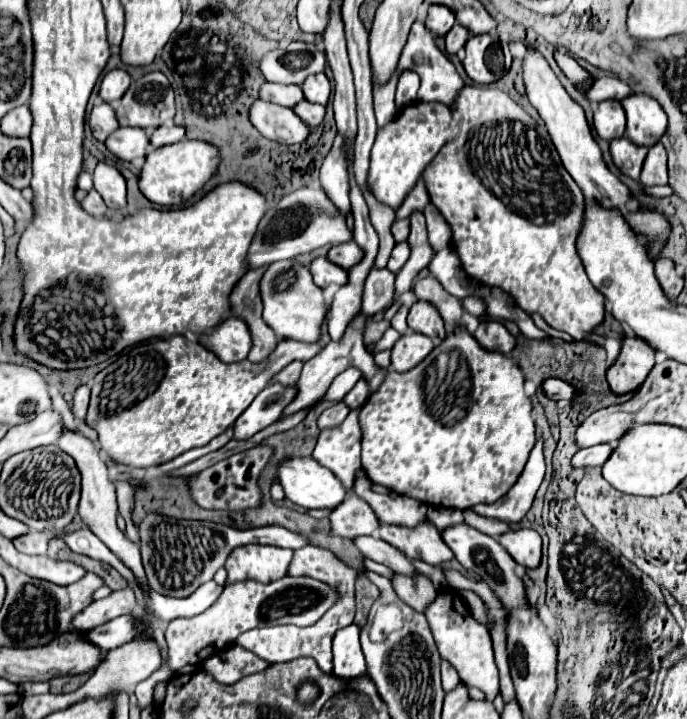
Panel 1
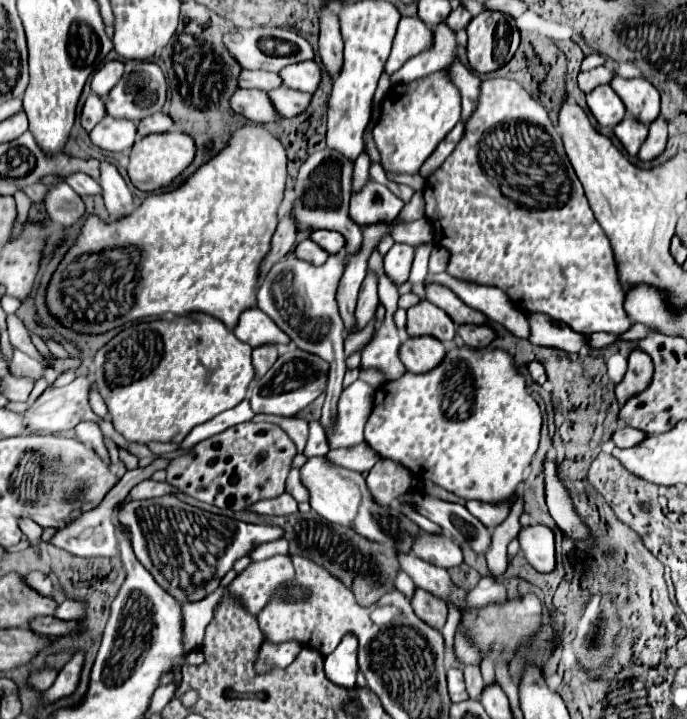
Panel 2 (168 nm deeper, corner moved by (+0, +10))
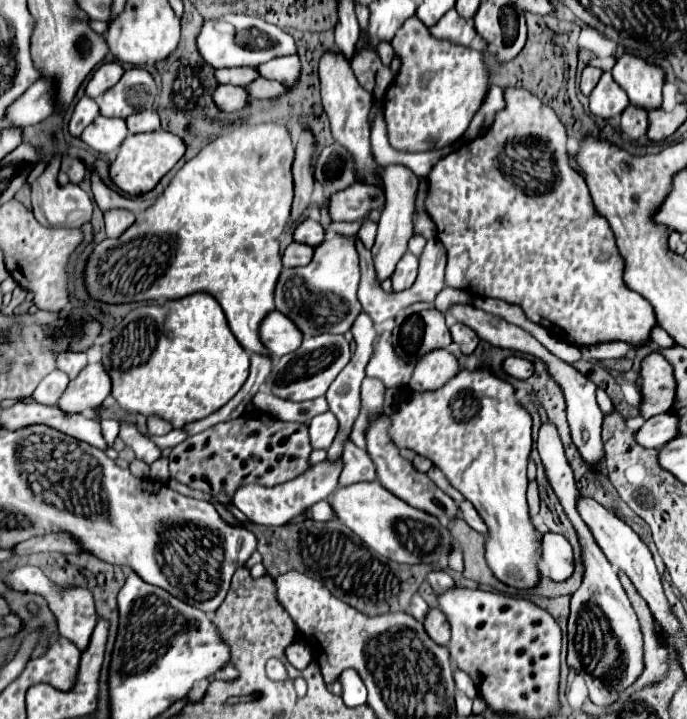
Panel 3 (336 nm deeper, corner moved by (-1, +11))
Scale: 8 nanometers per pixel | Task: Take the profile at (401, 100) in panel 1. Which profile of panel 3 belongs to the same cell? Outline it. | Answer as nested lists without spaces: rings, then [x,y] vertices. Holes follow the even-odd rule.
[[[455,9],[447,11],[443,15],[443,19],[431,27],[431,33],[437,37],[437,39],[451,39],[453,43],[461,43],[461,45],[471,45],[471,41],[475,39],[475,25],[473,25],[473,19],[463,19]]]

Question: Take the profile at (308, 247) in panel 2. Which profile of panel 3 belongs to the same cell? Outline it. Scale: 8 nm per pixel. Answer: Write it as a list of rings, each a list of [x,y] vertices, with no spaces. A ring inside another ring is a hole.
[[[291,243],[283,253],[283,267],[299,267],[307,265],[313,257],[313,249],[301,243]]]

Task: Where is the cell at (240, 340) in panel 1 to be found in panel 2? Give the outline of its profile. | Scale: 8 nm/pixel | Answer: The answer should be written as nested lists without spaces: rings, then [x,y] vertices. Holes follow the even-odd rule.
[[[250,308],[240,314],[236,328],[232,334],[240,340],[250,344],[252,348],[262,346],[262,344],[288,344],[290,338],[260,310],[260,308]]]

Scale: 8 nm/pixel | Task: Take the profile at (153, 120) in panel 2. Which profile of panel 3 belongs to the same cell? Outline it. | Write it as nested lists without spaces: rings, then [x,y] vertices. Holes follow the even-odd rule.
[[[139,111],[125,119],[129,133],[147,133],[147,131],[159,131],[159,115],[155,111]]]

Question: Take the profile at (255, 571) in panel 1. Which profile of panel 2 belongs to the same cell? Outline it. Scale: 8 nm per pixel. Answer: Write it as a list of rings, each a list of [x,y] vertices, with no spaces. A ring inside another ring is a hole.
[[[280,538],[280,540],[272,540],[272,542],[266,542],[266,544],[260,544],[256,546],[248,558],[252,562],[258,562],[258,560],[266,560],[266,558],[272,558],[272,556],[278,556],[278,554],[288,554],[288,542],[286,538]]]

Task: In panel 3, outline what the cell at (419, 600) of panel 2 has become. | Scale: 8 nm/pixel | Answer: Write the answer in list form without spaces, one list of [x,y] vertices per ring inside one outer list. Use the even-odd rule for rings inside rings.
[[[431,609],[425,617],[425,631],[427,635],[431,635],[431,639],[437,645],[447,645],[449,637],[451,637],[451,629],[449,629],[449,621],[447,617],[439,611],[439,609]]]

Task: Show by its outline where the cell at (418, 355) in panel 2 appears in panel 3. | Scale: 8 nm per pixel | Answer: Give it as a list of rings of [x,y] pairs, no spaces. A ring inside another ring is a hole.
[[[439,349],[439,351],[427,353],[415,365],[413,377],[409,381],[409,389],[435,391],[435,389],[443,387],[447,381],[451,381],[451,377],[455,377],[455,373],[459,373],[459,363],[449,351]]]

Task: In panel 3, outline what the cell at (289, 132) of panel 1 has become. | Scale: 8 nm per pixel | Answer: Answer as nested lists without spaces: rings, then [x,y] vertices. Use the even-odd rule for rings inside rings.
[[[219,85],[219,87],[215,87],[215,93],[213,93],[215,105],[225,113],[243,109],[247,105],[247,97],[249,97],[247,91],[243,87],[235,87],[235,85]]]

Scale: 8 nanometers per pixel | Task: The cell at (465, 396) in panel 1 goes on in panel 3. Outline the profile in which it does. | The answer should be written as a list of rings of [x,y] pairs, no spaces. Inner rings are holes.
[[[487,369],[459,371],[457,377],[437,391],[411,393],[409,401],[401,403],[397,413],[391,415],[389,433],[397,447],[409,447],[419,455],[429,457],[445,473],[451,485],[479,511],[489,529],[485,539],[485,561],[491,573],[501,583],[519,591],[535,587],[541,579],[537,563],[543,535],[531,523],[525,499],[527,459],[531,453],[531,415],[515,401],[515,389]]]

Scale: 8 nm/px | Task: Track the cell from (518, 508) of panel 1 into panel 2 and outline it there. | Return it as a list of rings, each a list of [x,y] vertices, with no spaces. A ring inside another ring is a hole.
[[[520,490],[514,492],[514,498],[510,498],[510,502],[496,502],[496,504],[488,504],[488,502],[480,502],[480,500],[468,500],[466,508],[470,510],[470,514],[474,514],[486,528],[494,528],[498,524],[502,524],[506,520],[506,516],[510,514],[516,498],[520,496]]]

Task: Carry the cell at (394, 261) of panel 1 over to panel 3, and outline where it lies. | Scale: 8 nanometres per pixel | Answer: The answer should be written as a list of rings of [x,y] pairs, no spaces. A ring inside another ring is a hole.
[[[405,253],[403,261],[397,263],[397,269],[391,275],[391,279],[393,279],[393,291],[409,289],[417,279],[417,257],[411,253]]]

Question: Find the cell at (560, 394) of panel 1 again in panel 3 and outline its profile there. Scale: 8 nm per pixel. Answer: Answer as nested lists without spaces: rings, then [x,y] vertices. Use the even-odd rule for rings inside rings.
[[[507,357],[503,361],[503,371],[515,379],[527,379],[533,375],[533,365],[521,357]]]

